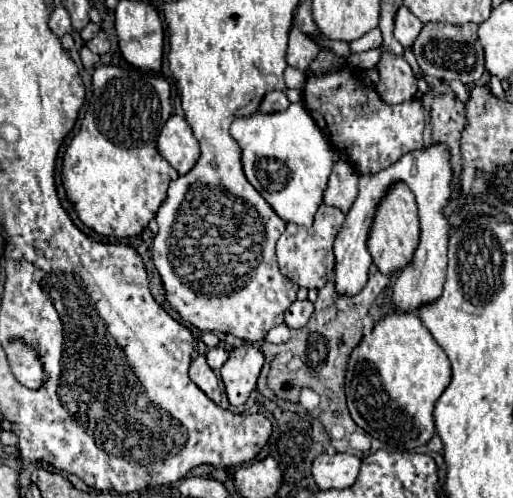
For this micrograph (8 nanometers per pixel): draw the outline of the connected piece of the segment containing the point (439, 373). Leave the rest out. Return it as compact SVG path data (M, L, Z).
M395 311L383 315L371 333L357 343L345 379L353 421L373 439L393 449L411 451L435 435L433 407L451 383L451 365L415 311Z

